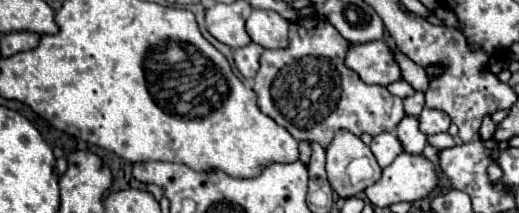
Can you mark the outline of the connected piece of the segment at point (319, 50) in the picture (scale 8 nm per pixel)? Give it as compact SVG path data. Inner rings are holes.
M303 17L289 25L289 47L287 49L265 49L261 55L261 67L253 77L253 91L257 93L257 105L273 121L285 127L297 141L317 141L321 147L327 147L337 129L347 129L353 135L369 133L379 135L385 131L395 131L403 119L403 101L387 91L383 85L367 85L359 75L345 67L345 51L349 41L339 37L339 31L325 19ZM311 59L317 59L317 67L311 67Z

